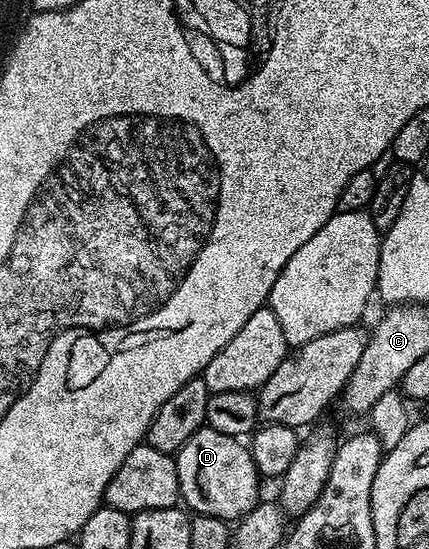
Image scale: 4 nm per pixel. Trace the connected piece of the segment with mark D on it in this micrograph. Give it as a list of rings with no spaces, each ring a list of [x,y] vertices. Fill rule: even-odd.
[[[204,425],[195,430],[189,441],[185,441],[183,448],[174,456],[174,461],[182,502],[194,514],[238,521],[260,502],[261,476],[246,442],[217,433],[217,429]]]

